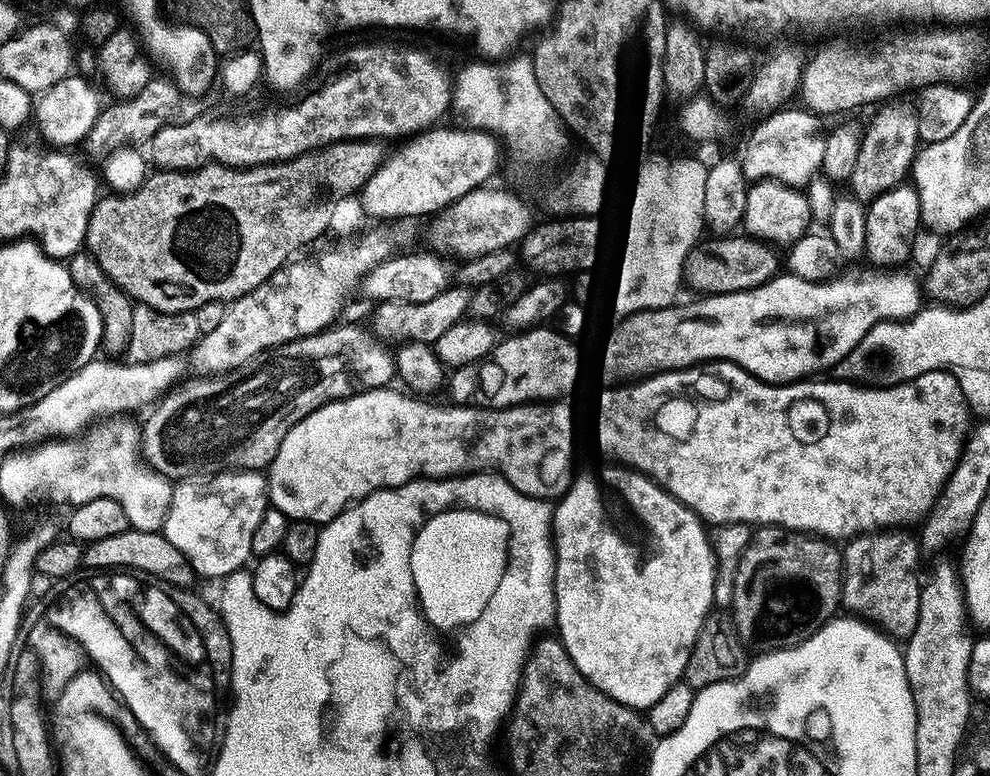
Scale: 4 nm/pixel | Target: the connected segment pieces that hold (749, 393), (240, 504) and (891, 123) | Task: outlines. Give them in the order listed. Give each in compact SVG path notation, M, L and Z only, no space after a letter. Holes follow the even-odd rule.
M730 360L709 362L695 368L680 368L677 372L661 372L659 376L649 376L639 382L612 386L616 388L606 389L597 398L594 444L604 444L608 453L612 452L609 461L649 476L675 500L682 501L691 512L695 512L701 521L712 526L779 526L815 534L832 542L844 542L865 532L900 530L908 526L904 524L919 525L932 511L936 499L952 477L952 471L960 461L960 453L970 432L970 408L955 376L951 371L937 370L915 376L913 380L905 380L902 384L875 386L876 388L859 388L858 385L847 384L844 380L824 379L828 378L809 378L798 380L795 384L767 384L757 376L751 376L742 365L733 364Z
M217 471L209 480L181 479L172 489L172 506L166 516L162 535L192 561L206 576L226 578L231 572L239 572L253 555L251 543L258 524L263 522L264 512L270 507L267 479L259 471Z
M895 104L883 105L868 129L863 129L858 150L858 162L854 162L854 174L850 181L851 195L861 202L877 200L886 190L894 189L907 181L912 165L920 149L920 120L917 113ZM896 166L904 166L896 170Z

